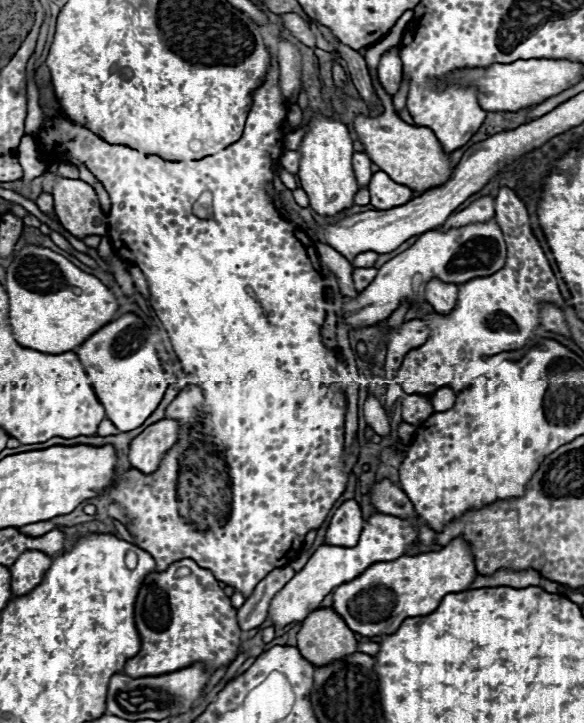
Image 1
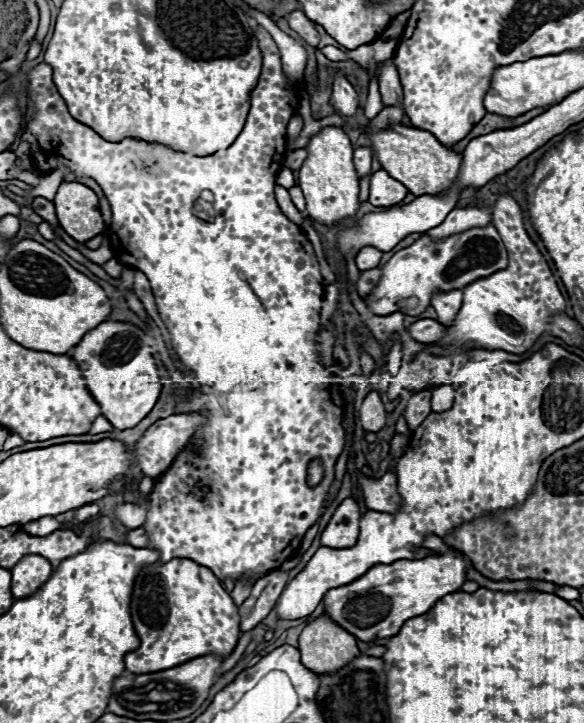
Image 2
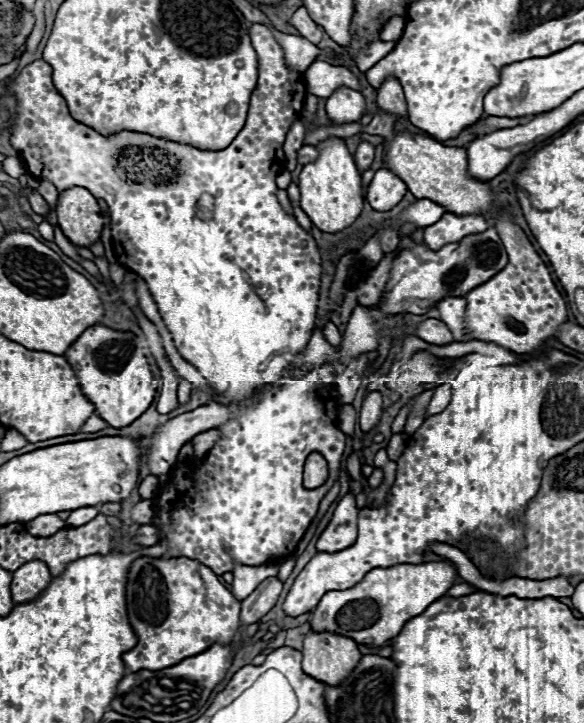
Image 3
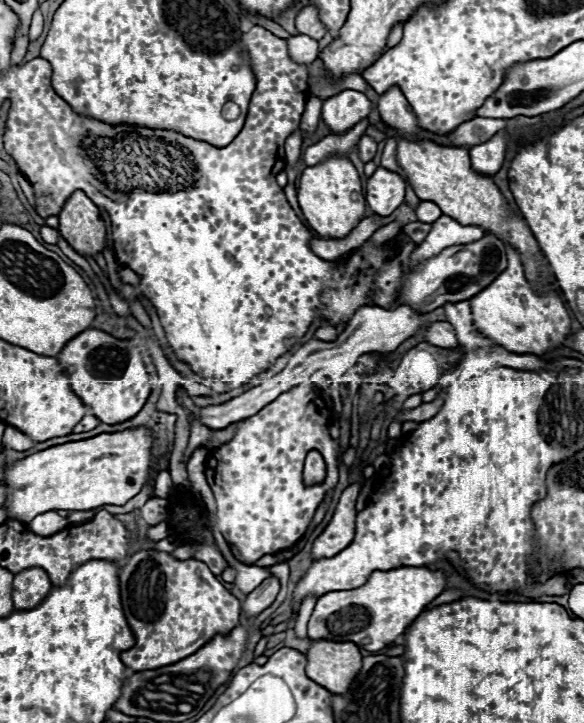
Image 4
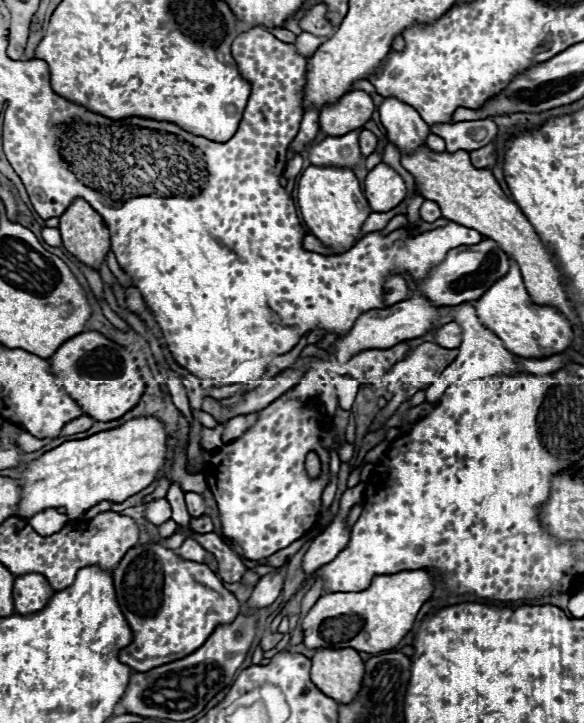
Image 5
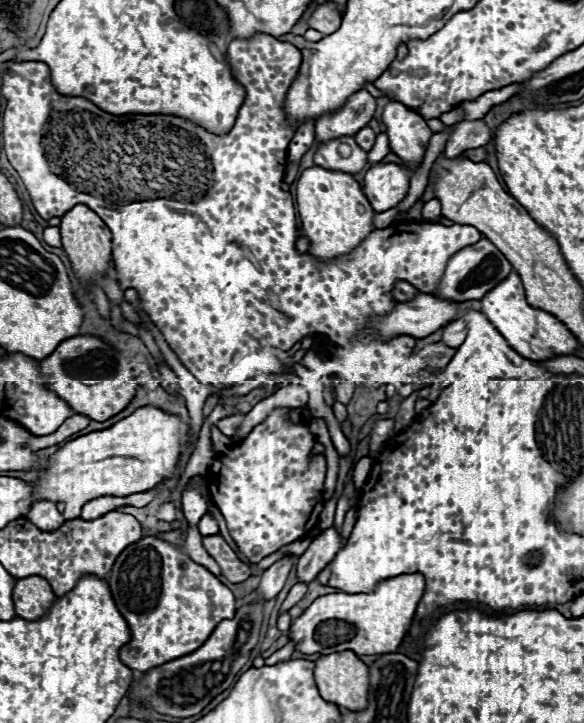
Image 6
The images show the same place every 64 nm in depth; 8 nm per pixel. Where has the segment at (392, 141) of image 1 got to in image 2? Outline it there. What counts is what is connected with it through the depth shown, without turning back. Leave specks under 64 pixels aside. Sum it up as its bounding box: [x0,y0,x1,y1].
[362,124,462,196]

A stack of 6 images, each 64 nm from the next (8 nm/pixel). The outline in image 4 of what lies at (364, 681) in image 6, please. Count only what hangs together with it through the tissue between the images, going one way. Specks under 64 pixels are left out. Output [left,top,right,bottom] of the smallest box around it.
[306,640,362,694]

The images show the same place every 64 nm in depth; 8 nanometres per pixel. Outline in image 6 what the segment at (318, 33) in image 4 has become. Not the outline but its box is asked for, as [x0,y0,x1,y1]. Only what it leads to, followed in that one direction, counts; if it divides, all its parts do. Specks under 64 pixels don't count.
[308,2,342,36]

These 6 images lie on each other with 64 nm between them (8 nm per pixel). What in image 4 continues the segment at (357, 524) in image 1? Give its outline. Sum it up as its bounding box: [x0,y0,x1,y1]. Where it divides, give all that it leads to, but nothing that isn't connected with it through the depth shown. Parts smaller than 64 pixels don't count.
[312,486,360,560]

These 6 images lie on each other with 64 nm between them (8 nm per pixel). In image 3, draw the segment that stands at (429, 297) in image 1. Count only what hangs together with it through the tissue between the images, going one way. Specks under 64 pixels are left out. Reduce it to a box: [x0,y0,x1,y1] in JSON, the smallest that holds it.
[436,296,472,342]

